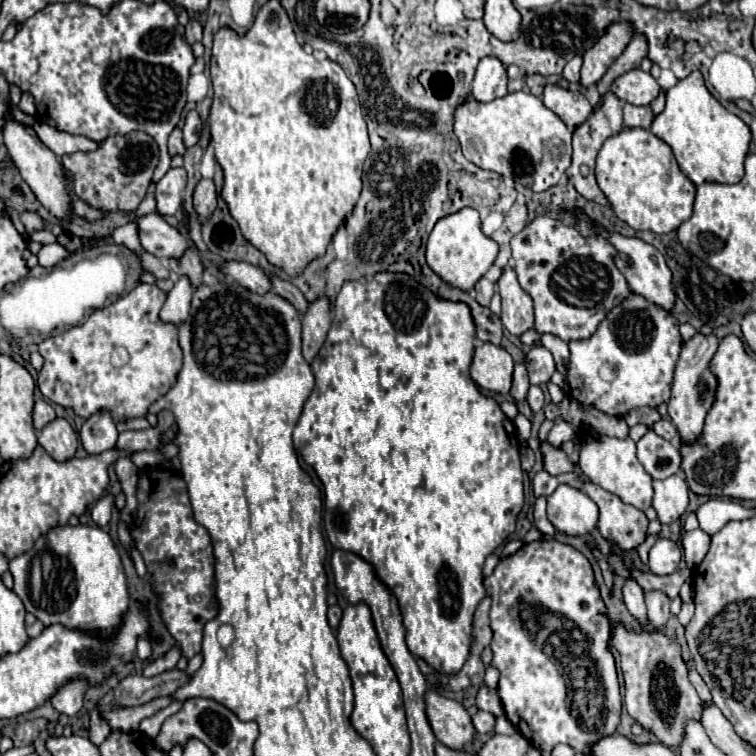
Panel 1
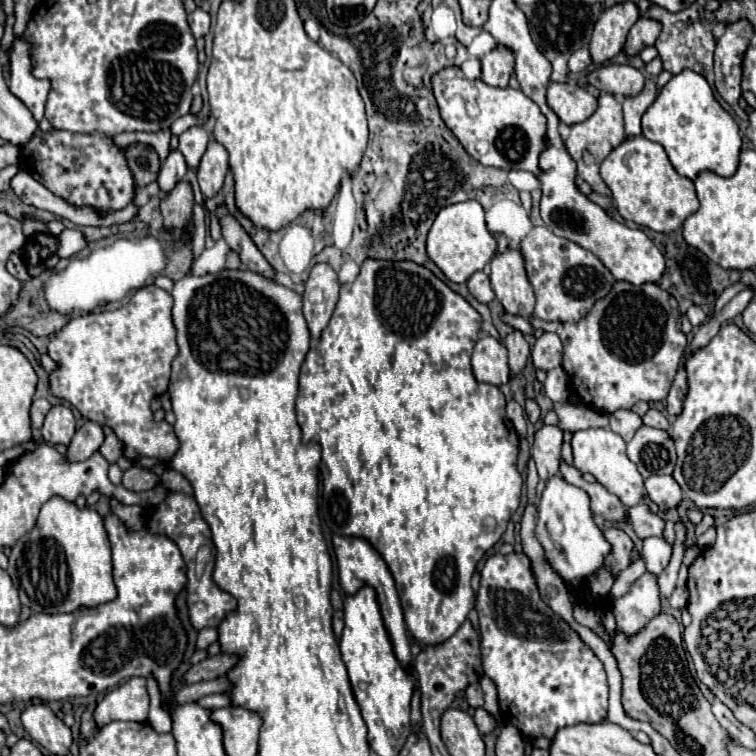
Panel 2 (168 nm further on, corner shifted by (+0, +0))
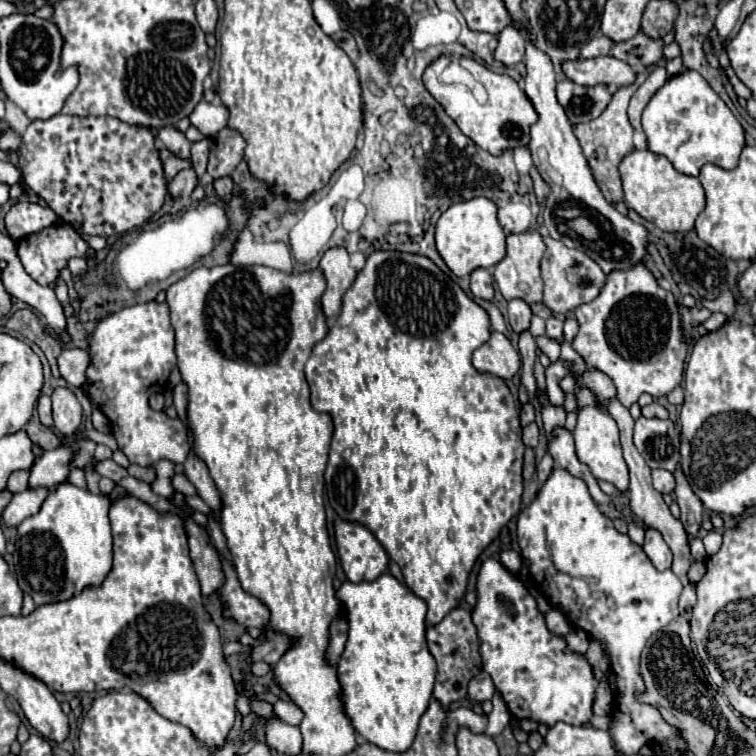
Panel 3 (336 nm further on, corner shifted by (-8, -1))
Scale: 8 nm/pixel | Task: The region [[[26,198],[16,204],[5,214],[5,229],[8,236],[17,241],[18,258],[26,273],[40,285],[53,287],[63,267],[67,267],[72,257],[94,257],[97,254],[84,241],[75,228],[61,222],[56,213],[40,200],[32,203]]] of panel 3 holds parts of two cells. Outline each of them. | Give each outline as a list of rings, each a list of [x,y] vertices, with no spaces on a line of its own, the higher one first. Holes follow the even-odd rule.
[[[29,199],[14,204],[5,214],[5,229],[8,236],[15,241],[28,234],[38,233],[60,221],[56,213],[53,213],[45,203],[40,200],[34,200],[38,203],[32,203]]]
[[[57,222],[49,225],[48,228],[38,231],[38,233],[28,234],[17,241],[18,258],[24,266],[26,273],[40,285],[53,287],[58,280],[63,267],[67,267],[68,261],[72,257],[94,257],[97,254],[84,241],[75,228],[64,222]]]

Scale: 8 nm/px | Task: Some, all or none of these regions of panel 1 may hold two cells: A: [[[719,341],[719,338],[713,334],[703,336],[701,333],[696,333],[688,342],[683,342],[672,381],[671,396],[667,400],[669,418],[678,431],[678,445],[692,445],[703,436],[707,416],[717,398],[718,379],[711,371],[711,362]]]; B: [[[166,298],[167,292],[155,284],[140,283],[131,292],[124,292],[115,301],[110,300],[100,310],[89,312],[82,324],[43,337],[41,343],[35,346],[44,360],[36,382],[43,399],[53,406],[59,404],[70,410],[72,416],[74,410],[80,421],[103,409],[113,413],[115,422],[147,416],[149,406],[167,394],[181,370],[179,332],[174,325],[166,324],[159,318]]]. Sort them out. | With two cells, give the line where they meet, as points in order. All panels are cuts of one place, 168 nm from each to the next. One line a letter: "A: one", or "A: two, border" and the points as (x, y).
A: one
B: one

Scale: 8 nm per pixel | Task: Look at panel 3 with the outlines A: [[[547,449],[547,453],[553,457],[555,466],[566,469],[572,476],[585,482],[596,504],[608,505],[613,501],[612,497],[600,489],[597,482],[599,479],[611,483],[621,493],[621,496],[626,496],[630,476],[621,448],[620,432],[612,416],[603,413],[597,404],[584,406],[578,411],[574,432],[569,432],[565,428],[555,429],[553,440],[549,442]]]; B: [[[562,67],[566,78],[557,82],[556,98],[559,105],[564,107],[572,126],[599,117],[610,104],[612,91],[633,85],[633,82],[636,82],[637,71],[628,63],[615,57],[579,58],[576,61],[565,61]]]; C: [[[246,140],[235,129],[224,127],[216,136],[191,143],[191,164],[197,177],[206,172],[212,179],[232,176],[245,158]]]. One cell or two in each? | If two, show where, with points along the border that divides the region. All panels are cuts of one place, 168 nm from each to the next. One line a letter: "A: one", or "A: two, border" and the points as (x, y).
A: two, border (573, 432), (576, 456), (589, 468), (590, 472), (597, 479)
B: two, border (566, 78), (586, 86), (605, 84), (611, 91)
C: two, border (210, 139), (211, 143), (206, 163), (207, 171)

